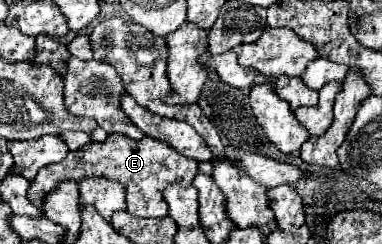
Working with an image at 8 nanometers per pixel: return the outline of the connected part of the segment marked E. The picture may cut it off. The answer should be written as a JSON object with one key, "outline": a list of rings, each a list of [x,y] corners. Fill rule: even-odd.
{"outline":[[[110,134],[106,142],[90,142],[82,146],[82,150],[74,150],[74,152],[70,150],[62,162],[44,166],[30,182],[28,198],[30,202],[34,202],[34,206],[40,206],[40,212],[44,212],[42,198],[46,198],[46,194],[54,190],[54,186],[58,186],[62,178],[74,178],[74,182],[80,182],[90,174],[102,174],[104,178],[122,182],[122,186],[126,188],[126,206],[132,216],[162,218],[168,214],[168,204],[164,202],[162,196],[164,188],[168,184],[190,186],[196,172],[198,172],[198,162],[194,162],[194,158],[186,158],[178,154],[166,142],[158,142],[150,136],[144,136],[140,142],[132,142],[122,134]]]}

